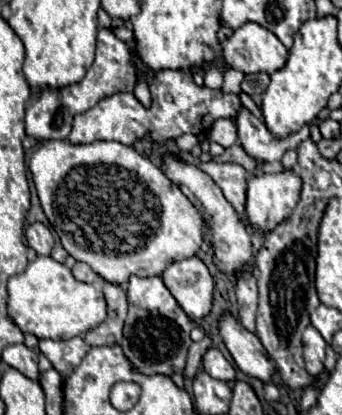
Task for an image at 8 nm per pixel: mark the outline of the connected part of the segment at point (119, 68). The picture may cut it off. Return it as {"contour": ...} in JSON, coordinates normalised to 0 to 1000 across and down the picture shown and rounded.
{"contour":[[[292,70],[281,89],[281,142],[251,171],[246,190],[170,219],[123,219],[88,263],[76,263],[76,320],[111,340],[193,335],[205,325],[216,277],[269,263],[269,253],[281,253],[292,239],[322,234],[345,219],[392,219],[398,166],[380,133],[386,128],[363,99],[339,94],[322,70]]]}

